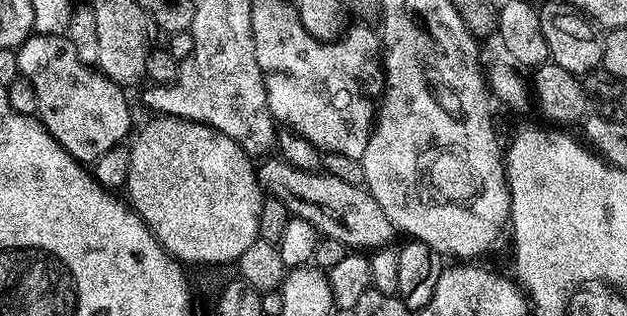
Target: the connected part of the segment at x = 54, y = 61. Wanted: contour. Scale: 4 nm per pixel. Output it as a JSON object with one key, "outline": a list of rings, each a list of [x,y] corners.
{"outline":[[[34,34],[28,36],[21,47],[16,49],[21,76],[31,86],[35,86],[35,98],[39,98],[37,116],[41,125],[71,154],[82,162],[92,162],[103,158],[111,149],[122,143],[121,139],[129,132],[133,116],[129,113],[129,100],[125,97],[126,89],[110,80],[104,72],[84,65],[76,54],[75,46],[69,37]]]}

